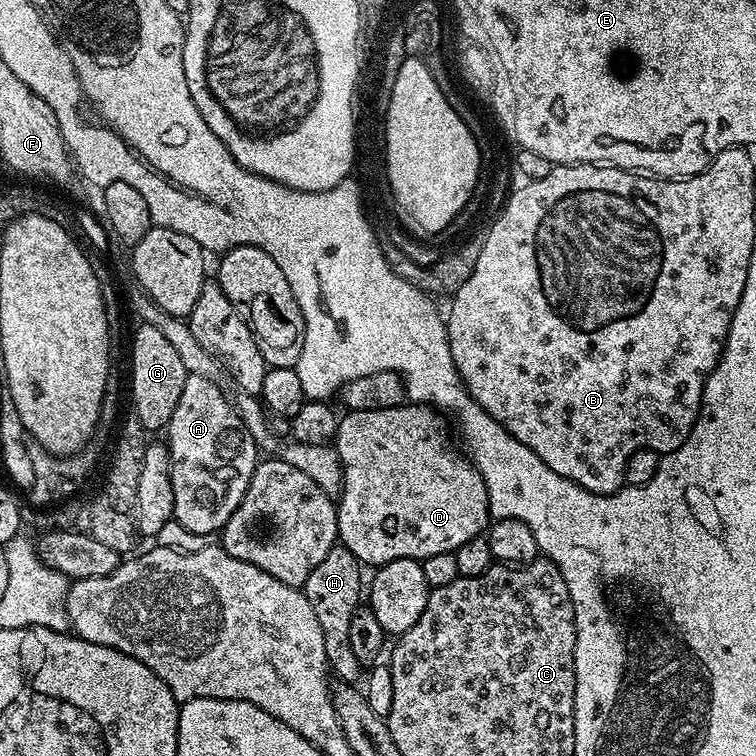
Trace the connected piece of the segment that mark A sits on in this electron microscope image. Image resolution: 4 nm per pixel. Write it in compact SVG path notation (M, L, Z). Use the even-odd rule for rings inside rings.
M188 375L182 386L182 398L174 406L174 414L166 429L168 461L170 462L170 486L174 488L174 519L186 530L194 534L206 534L211 537L223 529L224 524L238 510L250 478L258 463L258 449L254 438L246 430L242 418L236 412L236 406L220 389L221 385L209 376Z

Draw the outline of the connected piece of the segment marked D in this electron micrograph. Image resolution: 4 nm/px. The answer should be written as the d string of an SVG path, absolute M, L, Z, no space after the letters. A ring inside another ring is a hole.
M411 402L399 408L348 410L339 417L334 447L342 462L344 486L336 504L336 531L339 543L361 565L379 566L395 560L422 562L430 554L456 552L462 542L470 542L489 527L486 482L463 451L448 448L443 419L435 407Z

